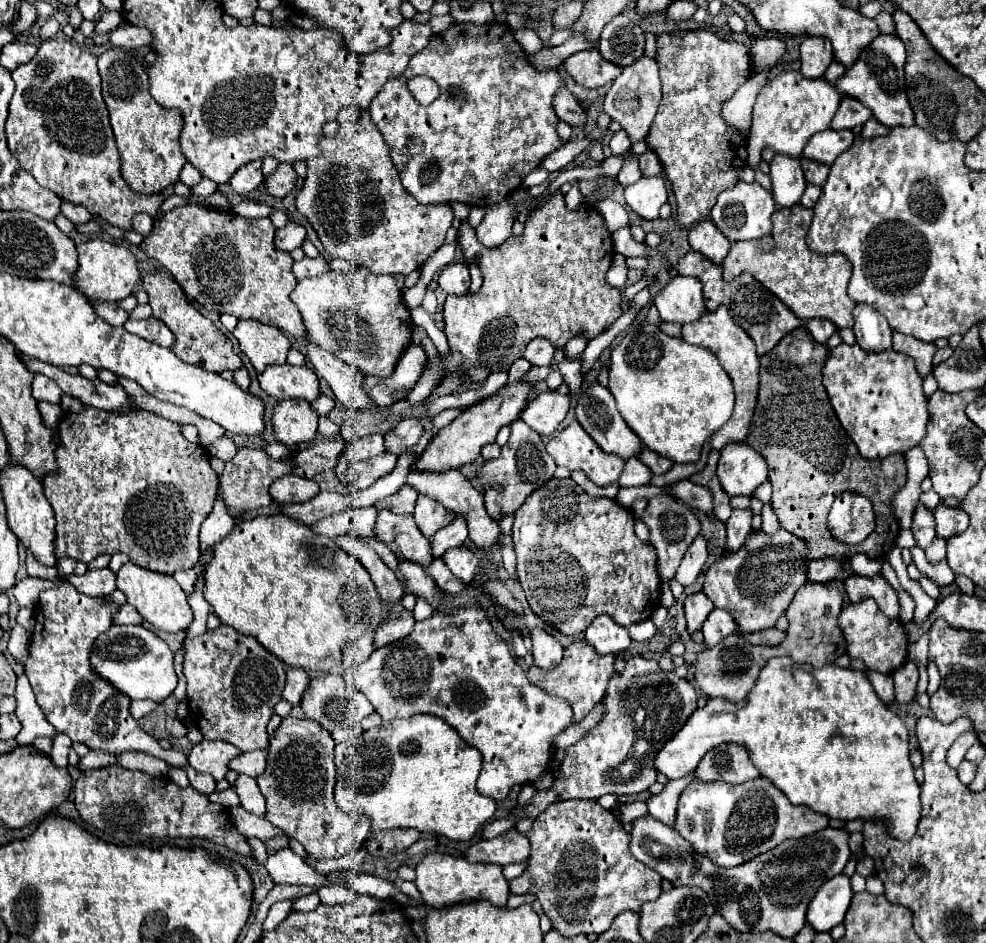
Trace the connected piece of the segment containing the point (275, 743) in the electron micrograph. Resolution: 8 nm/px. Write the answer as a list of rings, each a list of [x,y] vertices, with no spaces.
[[[285,717],[281,725],[275,731],[275,737],[269,745],[269,757],[267,757],[267,769],[261,777],[257,777],[257,785],[267,799],[267,819],[285,831],[291,839],[297,839],[307,855],[313,859],[337,859],[347,853],[355,853],[363,841],[369,835],[369,819],[367,817],[353,817],[349,813],[343,813],[337,809],[333,799],[333,787],[335,787],[335,763],[333,763],[333,749],[335,741],[331,739],[329,731],[321,729],[317,721],[309,719],[297,719],[297,717]]]

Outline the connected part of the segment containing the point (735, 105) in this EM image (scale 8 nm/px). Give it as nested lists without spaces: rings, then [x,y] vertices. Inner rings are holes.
[[[763,69],[761,73],[753,73],[739,89],[737,93],[731,97],[731,101],[725,103],[723,107],[723,117],[725,121],[729,121],[731,127],[739,129],[743,135],[749,135],[749,127],[751,127],[751,109],[755,103],[757,93],[763,89],[763,85],[767,83],[771,69]]]

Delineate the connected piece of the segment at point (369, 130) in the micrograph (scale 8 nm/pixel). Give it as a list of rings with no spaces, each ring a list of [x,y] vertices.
[[[369,111],[341,123],[335,137],[319,137],[319,149],[321,155],[307,161],[307,177],[295,199],[295,207],[309,219],[329,257],[357,261],[375,275],[409,275],[445,243],[453,209],[449,205],[421,205],[405,191],[389,151],[383,145],[383,137],[369,119]]]

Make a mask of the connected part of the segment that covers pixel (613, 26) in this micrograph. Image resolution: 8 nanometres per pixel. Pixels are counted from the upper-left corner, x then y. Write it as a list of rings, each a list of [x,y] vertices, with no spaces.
[[[621,13],[601,31],[599,51],[607,61],[619,67],[633,65],[645,55],[645,33],[637,21],[627,13]]]

